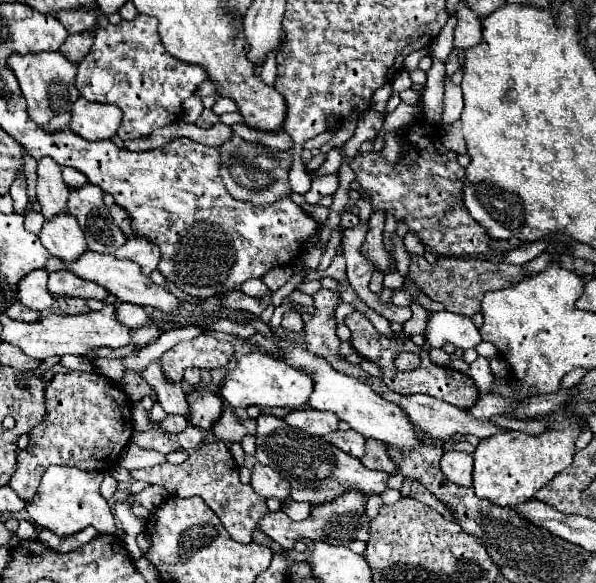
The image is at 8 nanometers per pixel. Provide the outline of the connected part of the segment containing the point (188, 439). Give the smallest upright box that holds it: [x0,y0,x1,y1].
[178,426,204,452]

